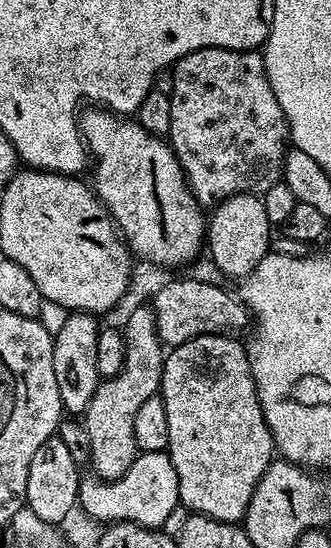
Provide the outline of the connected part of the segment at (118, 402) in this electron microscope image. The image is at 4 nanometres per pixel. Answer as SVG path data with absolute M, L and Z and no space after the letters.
M151 306L136 307L122 324L126 341L126 361L114 377L101 379L90 405L84 411L82 422L90 437L88 463L100 479L116 480L130 469L138 454L134 441L134 417L138 405L150 401L160 390L160 378L166 370L164 357L166 348L160 341L158 325Z

